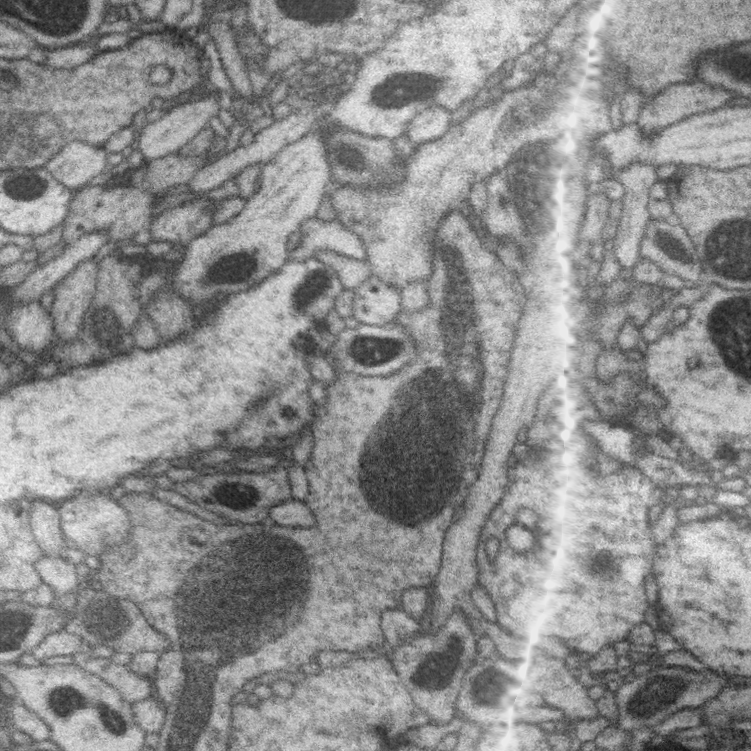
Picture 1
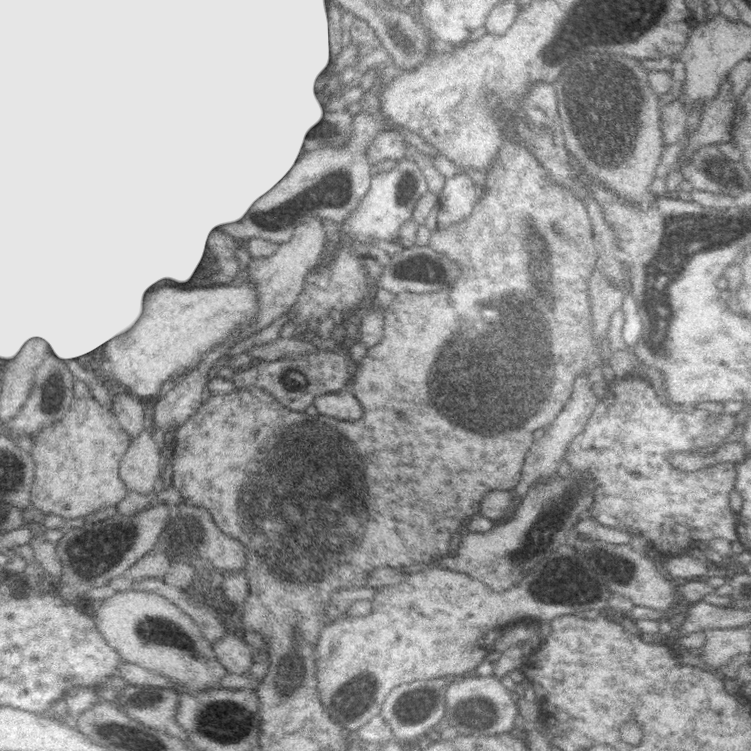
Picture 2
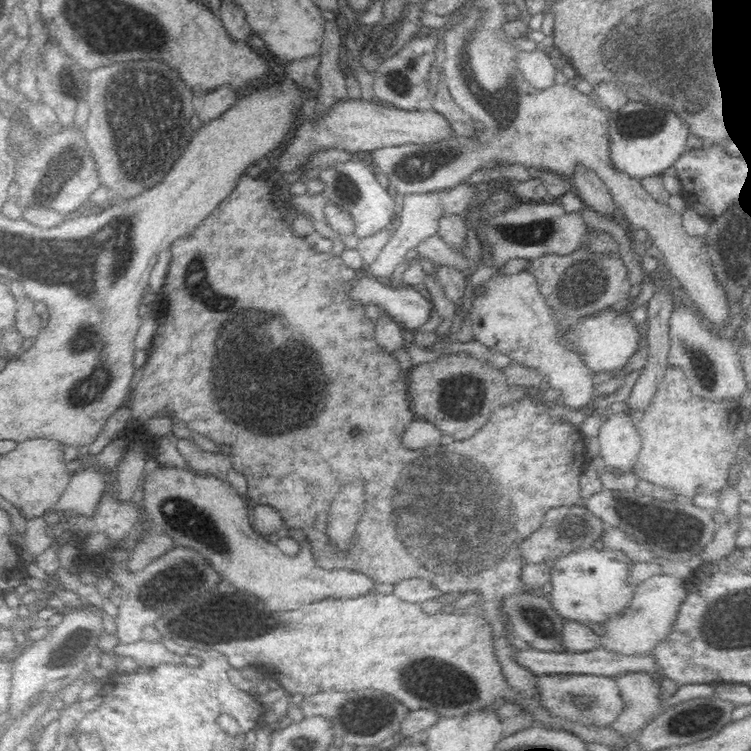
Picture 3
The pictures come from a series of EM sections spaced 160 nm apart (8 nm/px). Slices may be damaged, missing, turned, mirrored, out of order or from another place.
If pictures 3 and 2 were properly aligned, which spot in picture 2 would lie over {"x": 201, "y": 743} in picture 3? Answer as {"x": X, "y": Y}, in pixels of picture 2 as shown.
{"x": 587, "y": 702}

